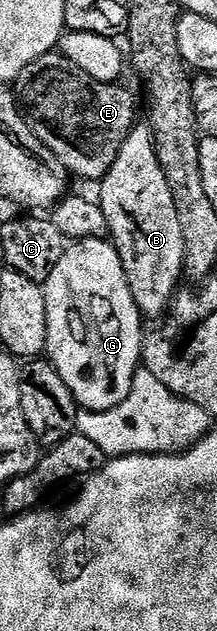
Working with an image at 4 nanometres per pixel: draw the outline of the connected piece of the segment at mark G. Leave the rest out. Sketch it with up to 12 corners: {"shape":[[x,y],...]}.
{"shape":[[105,238],[43,289],[45,354],[82,411],[127,400],[143,315]]}

